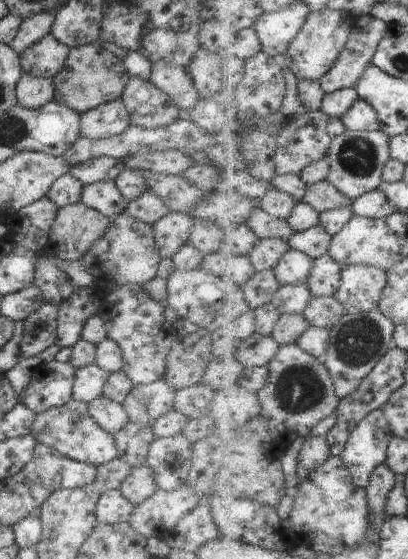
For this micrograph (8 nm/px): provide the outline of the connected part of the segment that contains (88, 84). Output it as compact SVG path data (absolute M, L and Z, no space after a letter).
M99 43L85 44L69 50L62 70L51 78L54 86L54 101L68 106L81 115L108 101L122 98L130 74L120 57L103 48Z

